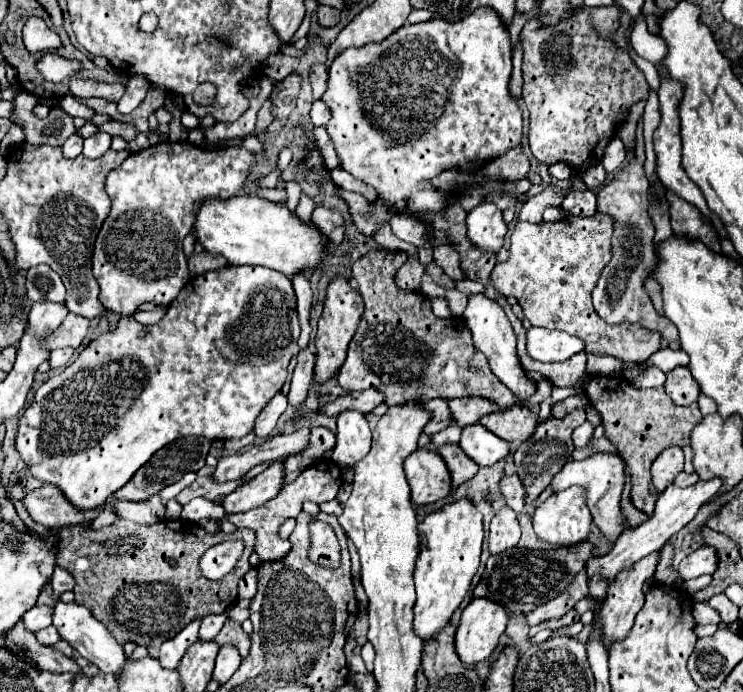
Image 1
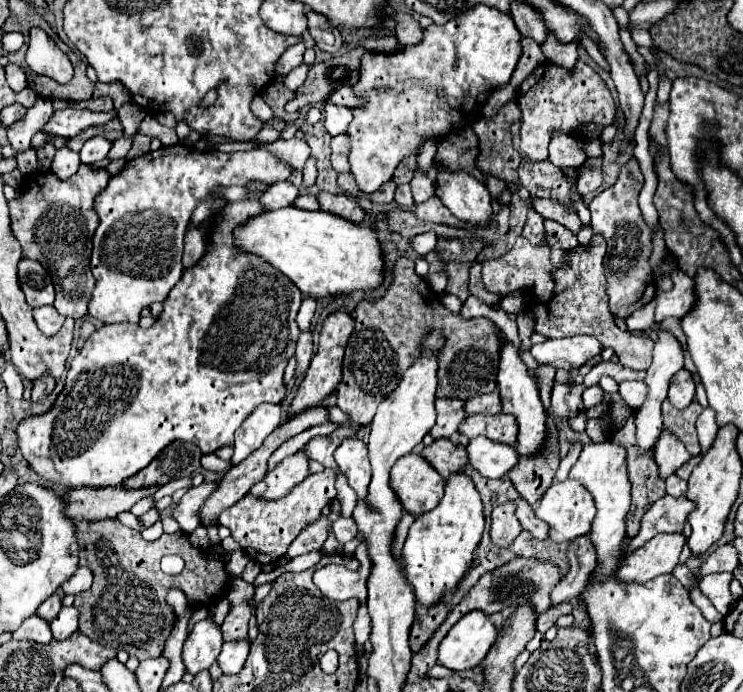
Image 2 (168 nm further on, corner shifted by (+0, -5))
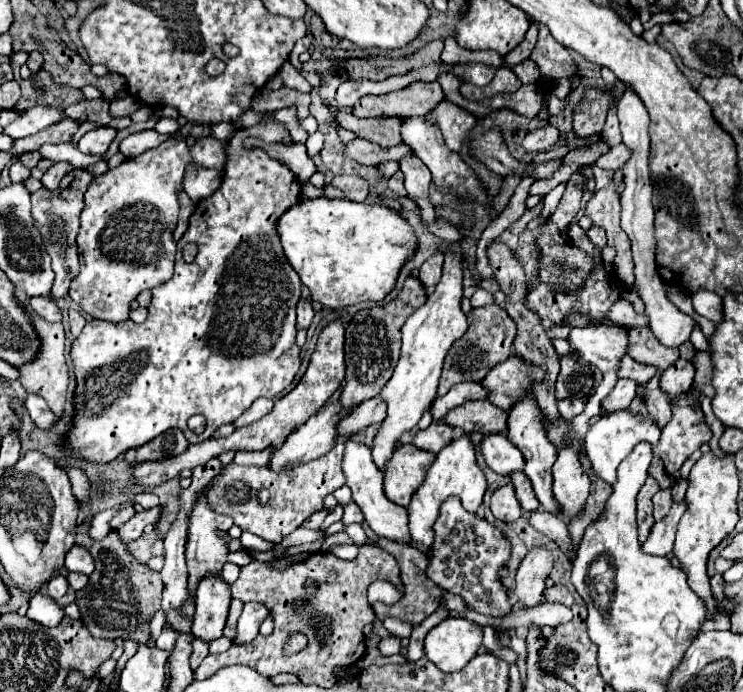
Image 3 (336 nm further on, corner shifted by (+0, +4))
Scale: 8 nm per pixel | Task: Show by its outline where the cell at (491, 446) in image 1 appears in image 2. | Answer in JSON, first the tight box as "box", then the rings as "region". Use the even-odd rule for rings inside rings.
{"box":[467,437,519,479],"region":[[[485,437],[471,439],[467,453],[469,453],[471,465],[489,479],[501,479],[519,461],[519,455],[511,445],[495,443]]]}

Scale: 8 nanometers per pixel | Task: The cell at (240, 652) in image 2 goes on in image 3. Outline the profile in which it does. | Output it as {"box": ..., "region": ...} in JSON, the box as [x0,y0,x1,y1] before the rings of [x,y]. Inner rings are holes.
{"box":[233,602,269,646],"region":[[[247,602],[243,606],[243,614],[239,618],[239,624],[237,624],[237,636],[233,638],[233,644],[235,646],[243,646],[243,644],[249,644],[255,640],[255,636],[259,634],[259,626],[261,622],[269,616],[269,610],[259,604],[259,602]]]}

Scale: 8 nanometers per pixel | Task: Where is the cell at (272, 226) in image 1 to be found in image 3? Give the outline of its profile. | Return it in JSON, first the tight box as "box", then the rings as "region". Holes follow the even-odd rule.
{"box":[275,198,417,308],"region":[[[345,198],[299,200],[277,220],[275,228],[289,264],[299,274],[301,282],[311,290],[313,300],[327,308],[345,308],[367,300],[383,300],[393,290],[399,268],[417,248],[417,238],[411,226],[395,210],[383,204],[359,204]]]}

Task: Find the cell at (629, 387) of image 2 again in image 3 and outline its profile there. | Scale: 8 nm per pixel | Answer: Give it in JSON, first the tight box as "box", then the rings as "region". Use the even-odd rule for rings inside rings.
{"box":[603,378,637,412],"region":[[[619,378],[613,392],[603,400],[603,410],[609,412],[617,412],[617,410],[625,410],[631,400],[637,396],[637,382],[629,380],[629,378]]]}

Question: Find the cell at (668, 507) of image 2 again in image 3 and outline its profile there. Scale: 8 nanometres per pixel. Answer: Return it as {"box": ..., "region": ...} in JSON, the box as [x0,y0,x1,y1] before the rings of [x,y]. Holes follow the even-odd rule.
{"box":[653,490,673,520],"region":[[[659,490],[655,496],[653,496],[653,518],[655,520],[661,520],[669,510],[671,510],[671,504],[673,504],[673,498],[671,498],[671,490]]]}

